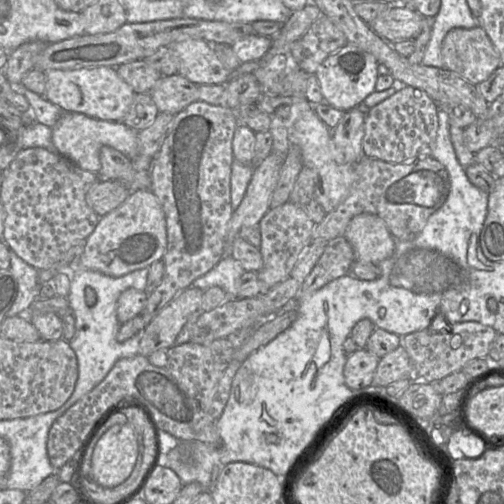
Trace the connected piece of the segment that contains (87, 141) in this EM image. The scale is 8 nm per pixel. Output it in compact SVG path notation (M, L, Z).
M63 112L51 129L51 141L54 151L68 158L82 169L98 173L101 168L100 150L103 146L112 147L133 159L138 154L138 131L129 128L122 121L105 121L89 117L82 113Z

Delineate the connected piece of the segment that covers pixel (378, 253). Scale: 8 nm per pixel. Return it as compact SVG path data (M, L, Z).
M362 213L355 216L344 232L355 253L355 261L378 264L391 257L396 239L379 216Z

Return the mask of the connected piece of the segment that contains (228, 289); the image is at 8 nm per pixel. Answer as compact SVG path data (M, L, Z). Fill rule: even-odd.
M226 254L211 270L195 279L191 286L198 287L202 290L207 290L213 286L218 286L229 295L229 298L237 298L240 277L244 272L245 270L240 263L230 254Z

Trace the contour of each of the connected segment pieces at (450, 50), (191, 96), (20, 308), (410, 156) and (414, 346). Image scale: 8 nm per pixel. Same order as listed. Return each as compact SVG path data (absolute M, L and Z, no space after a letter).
M480 26L448 31L442 42L441 56L444 68L472 84L483 82L502 66L499 53Z
M177 73L170 76L162 75L149 93L160 113L176 115L198 100L199 87Z
M14 252L10 254L9 268L18 283L18 294L6 318L30 312L30 306L39 298L42 283L39 271L19 258Z
M406 86L365 113L364 157L405 163L431 154L438 130L438 104L424 91Z
M477 321L449 325L442 329L424 329L401 337L401 344L411 359L411 381L437 382L460 371L468 362L488 356L489 348L498 333Z

